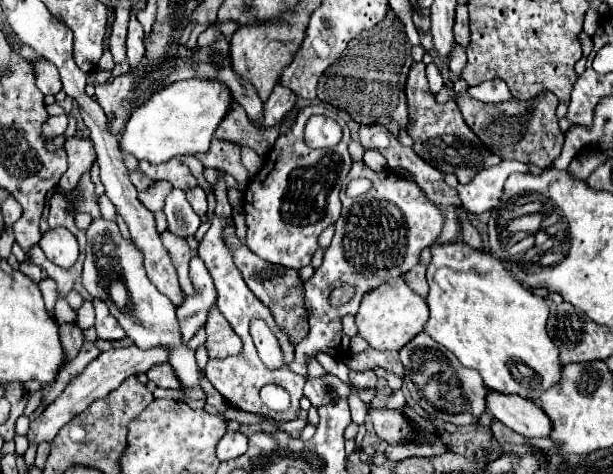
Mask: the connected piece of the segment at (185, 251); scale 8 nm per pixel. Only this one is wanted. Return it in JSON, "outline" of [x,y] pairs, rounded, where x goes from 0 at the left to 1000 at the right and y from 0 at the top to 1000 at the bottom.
{"outline":[[[263,500],[285,568],[289,568],[289,584],[292,584],[292,601],[299,610],[299,618],[315,618],[315,601],[308,593],[308,546],[315,542],[312,538],[312,525],[305,521],[302,504],[299,500]]]}

